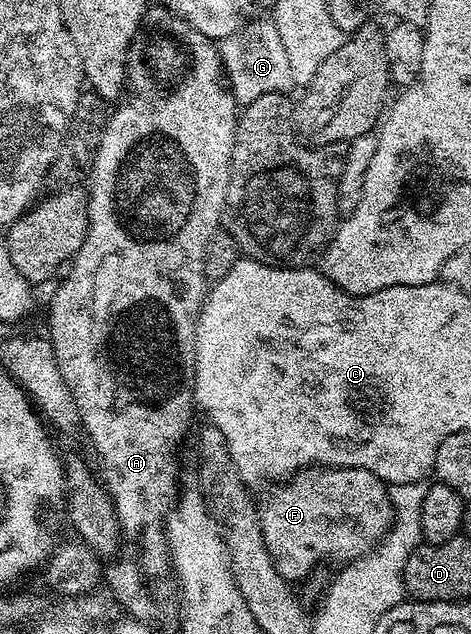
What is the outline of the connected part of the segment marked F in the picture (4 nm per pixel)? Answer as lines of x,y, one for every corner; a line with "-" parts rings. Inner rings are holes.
306,468
298,470
278,486
281,487
266,496
265,503
260,503
261,531
267,544
267,552
279,576
283,576
290,584
296,584
300,578
307,577
316,566
321,566
324,562
348,564
356,558
365,557
380,544
393,523
389,486
379,476
363,468

